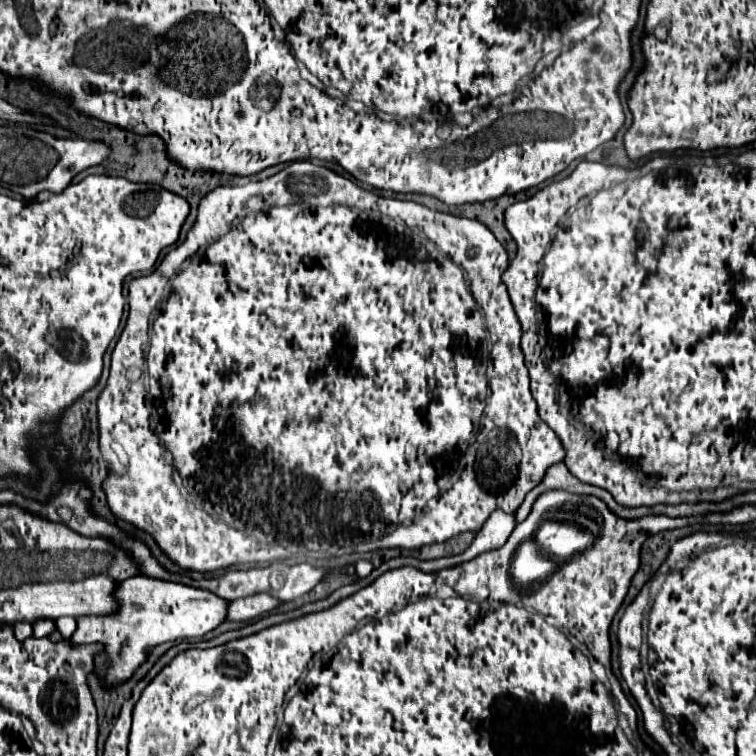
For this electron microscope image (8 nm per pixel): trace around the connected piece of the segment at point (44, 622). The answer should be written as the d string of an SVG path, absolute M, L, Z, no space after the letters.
M42 619L33 625L33 636L36 638L46 637L55 630L55 621L50 619Z

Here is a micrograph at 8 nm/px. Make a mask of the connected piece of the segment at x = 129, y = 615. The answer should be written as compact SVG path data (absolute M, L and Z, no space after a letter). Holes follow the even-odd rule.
M135 576L135 578L129 578L127 582L123 582L117 588L115 598L119 598L119 602L121 602L121 608L117 614L83 616L77 620L77 630L69 638L71 644L101 644L103 646L103 654L95 654L95 672L99 678L105 676L105 680L101 682L105 688L113 688L113 686L127 682L133 676L133 672L145 662L145 648L153 648L163 642L173 642L177 638L201 638L207 632L215 630L221 622L227 620L227 606L229 606L227 600L215 596L209 590L193 588L193 586L185 586L185 584L177 584L177 582L165 582L165 580L157 580L157 578L147 578L147 576ZM107 662L113 662L115 668L107 670Z

